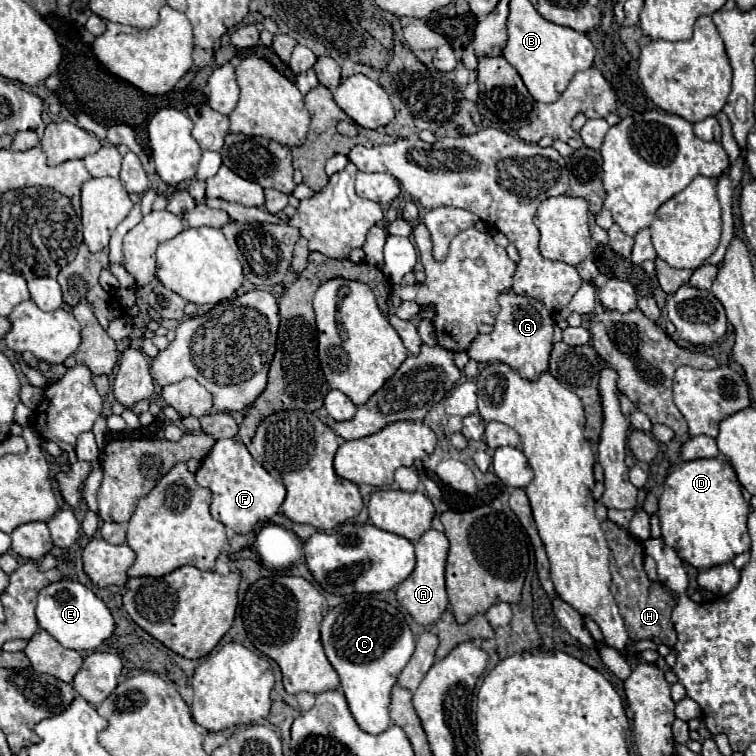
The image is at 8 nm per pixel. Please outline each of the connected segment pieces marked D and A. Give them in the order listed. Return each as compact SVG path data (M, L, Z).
M724 458L680 462L666 476L658 506L664 544L672 546L678 556L694 568L726 564L750 548L750 534L746 528L750 506L742 498L740 482L732 464Z
M430 528L428 532L424 532L424 536L414 546L416 546L416 568L398 586L396 598L418 624L428 626L428 624L434 624L440 618L440 614L448 608L448 594L444 586L444 564L446 564L446 554L448 554L448 538L444 532L436 532L434 528Z

